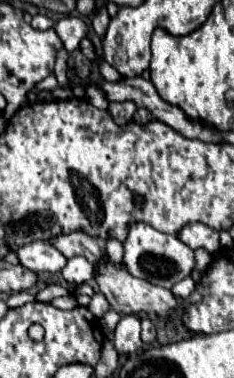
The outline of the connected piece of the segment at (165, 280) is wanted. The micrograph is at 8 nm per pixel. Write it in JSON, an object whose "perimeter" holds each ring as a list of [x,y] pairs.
{"perimeter":[[[137,222],[131,226],[129,236],[123,246],[125,246],[123,264],[125,264],[127,272],[131,272],[131,276],[135,276],[135,278],[147,280],[161,288],[173,288],[183,278],[191,276],[191,272],[195,268],[195,256],[187,244],[183,244],[177,236],[169,236],[169,234],[163,234],[155,228],[151,228],[145,222]]]}

